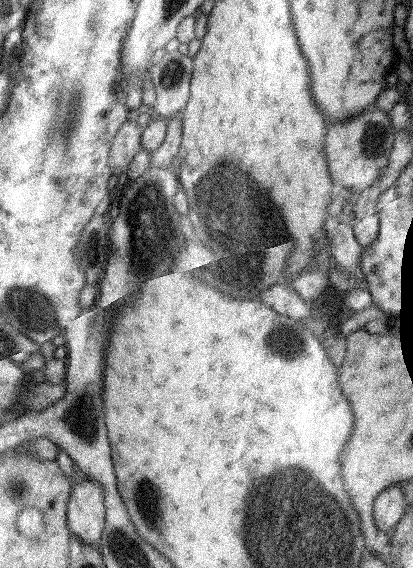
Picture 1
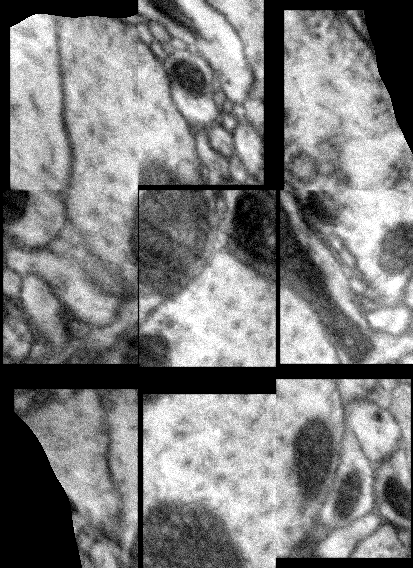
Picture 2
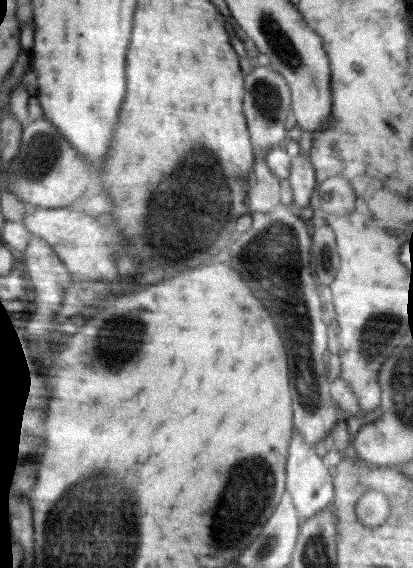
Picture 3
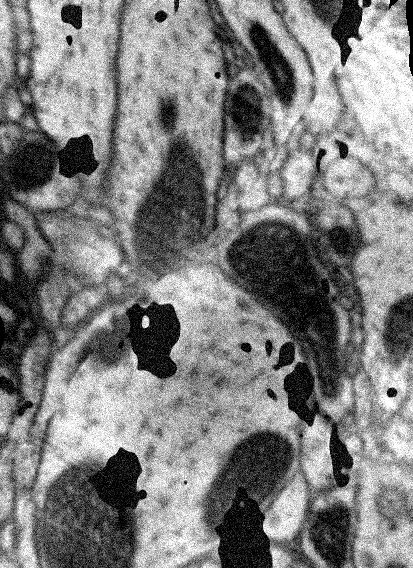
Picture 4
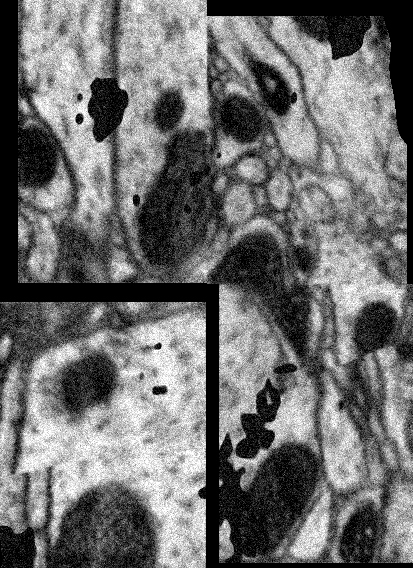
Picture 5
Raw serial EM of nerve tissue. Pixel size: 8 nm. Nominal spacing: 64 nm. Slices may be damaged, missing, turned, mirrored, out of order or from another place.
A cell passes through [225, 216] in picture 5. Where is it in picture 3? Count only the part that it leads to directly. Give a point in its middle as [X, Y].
[267, 194]

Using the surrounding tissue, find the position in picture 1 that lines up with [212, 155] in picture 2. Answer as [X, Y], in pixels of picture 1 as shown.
[166, 147]

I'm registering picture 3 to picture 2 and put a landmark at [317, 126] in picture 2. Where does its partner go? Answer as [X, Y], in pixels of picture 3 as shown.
[361, 159]

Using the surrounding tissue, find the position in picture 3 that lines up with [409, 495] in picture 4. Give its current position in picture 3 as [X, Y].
[391, 501]

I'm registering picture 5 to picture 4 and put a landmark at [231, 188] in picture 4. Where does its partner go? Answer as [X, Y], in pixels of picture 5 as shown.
[236, 180]

